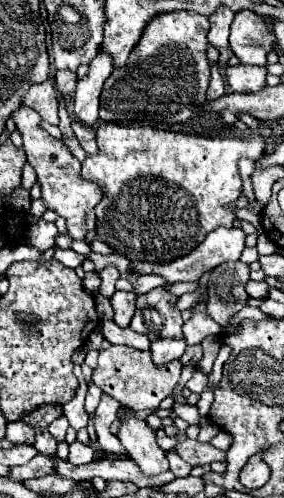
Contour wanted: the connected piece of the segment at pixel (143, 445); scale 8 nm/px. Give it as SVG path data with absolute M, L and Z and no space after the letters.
M123 418L119 428L119 440L129 458L141 468L145 476L157 476L169 470L167 456L155 442L155 432L139 418Z

